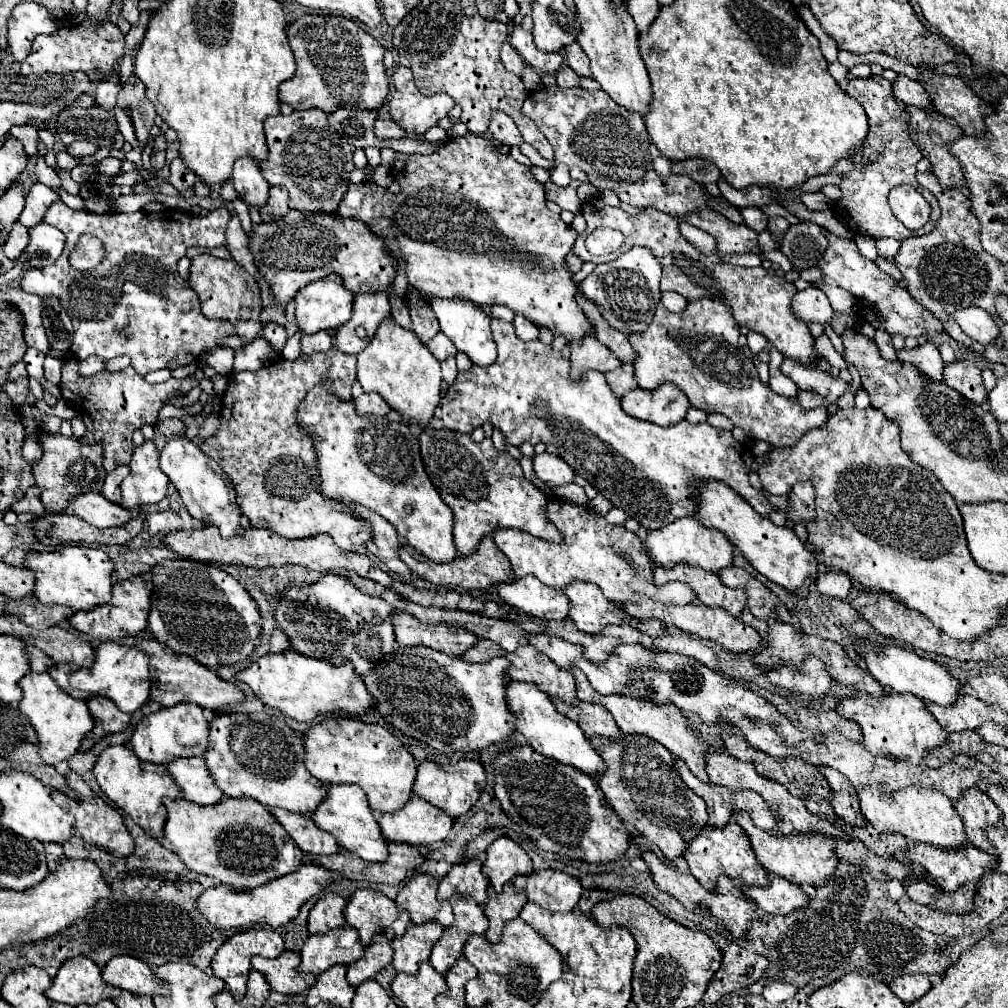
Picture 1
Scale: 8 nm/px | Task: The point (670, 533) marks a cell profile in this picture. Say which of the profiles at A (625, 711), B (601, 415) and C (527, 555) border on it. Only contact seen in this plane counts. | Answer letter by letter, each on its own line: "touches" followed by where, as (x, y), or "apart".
A: apart
B: touches (671, 522)
C: touches (648, 555)

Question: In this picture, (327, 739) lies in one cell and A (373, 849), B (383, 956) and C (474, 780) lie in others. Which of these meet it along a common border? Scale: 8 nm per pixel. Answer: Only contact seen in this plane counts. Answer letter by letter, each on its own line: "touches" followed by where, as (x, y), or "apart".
A: touches (360, 788)
B: apart
C: touches (415, 778)

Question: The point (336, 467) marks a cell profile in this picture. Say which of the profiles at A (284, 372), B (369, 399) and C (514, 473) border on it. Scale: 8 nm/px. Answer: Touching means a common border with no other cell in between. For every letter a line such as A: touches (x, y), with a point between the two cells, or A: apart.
A: touches (311, 438)
B: touches (360, 413)
C: touches (438, 493)

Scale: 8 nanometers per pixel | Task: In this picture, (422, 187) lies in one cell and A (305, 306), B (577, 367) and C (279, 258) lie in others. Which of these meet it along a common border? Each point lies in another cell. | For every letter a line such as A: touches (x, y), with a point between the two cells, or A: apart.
A: apart
B: touches (582, 337)
C: touches (371, 231)

